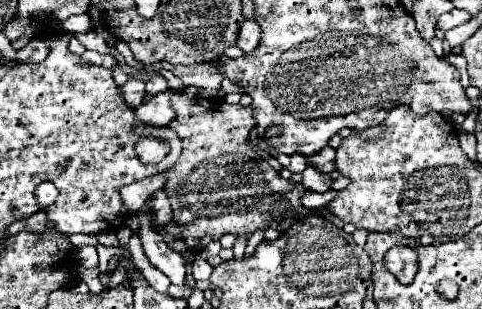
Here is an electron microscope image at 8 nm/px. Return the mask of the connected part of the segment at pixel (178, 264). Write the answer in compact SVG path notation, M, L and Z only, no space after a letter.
M152 196L146 200L144 206L137 212L137 217L140 221L140 230L138 230L138 236L140 236L140 242L142 242L142 248L144 248L144 254L148 256L150 264L160 270L162 274L166 274L172 284L178 284L178 286L184 286L184 276L186 276L186 258L174 250L170 250L166 246L166 242L162 240L162 236L158 232L152 230L150 226L150 213L146 207L150 207L152 202Z

